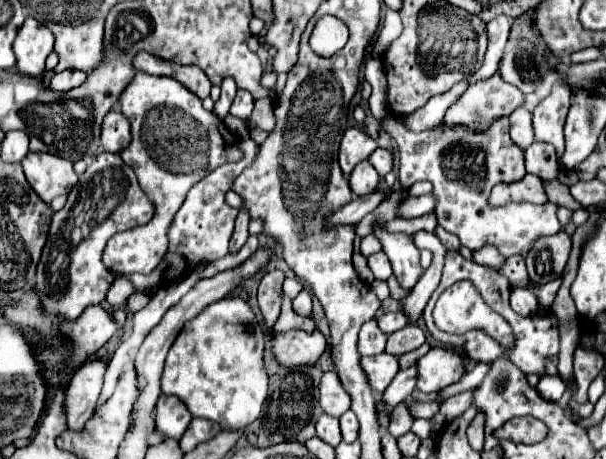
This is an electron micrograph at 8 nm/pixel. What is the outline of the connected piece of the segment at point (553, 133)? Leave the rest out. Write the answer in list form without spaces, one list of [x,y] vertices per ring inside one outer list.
[[[557,81],[553,85],[551,95],[543,99],[533,111],[535,141],[551,143],[557,149],[557,155],[563,155],[565,149],[563,125],[569,111],[569,99],[571,99],[571,89],[563,81]]]

